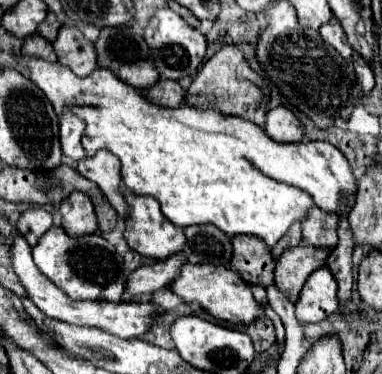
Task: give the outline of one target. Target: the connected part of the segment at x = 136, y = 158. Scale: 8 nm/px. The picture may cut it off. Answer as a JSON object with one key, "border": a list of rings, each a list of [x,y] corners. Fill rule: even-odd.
{"border":[[[18,56],[18,62],[20,66],[28,68],[28,76],[46,94],[46,98],[52,102],[58,114],[68,104],[84,104],[84,106],[70,106],[70,110],[76,112],[78,118],[86,122],[86,130],[82,138],[82,144],[86,146],[86,154],[92,156],[100,148],[106,148],[108,152],[116,154],[122,164],[124,186],[136,194],[148,194],[148,196],[152,194],[160,202],[164,216],[180,228],[194,226],[194,224],[214,224],[220,230],[224,230],[224,234],[228,236],[238,236],[238,234],[256,236],[256,238],[262,238],[268,248],[274,248],[276,242],[288,232],[292,222],[304,222],[308,216],[308,210],[312,210],[314,206],[318,206],[320,210],[328,214],[334,212],[338,216],[350,214],[352,210],[348,204],[348,196],[352,196],[358,190],[358,184],[356,184],[350,162],[330,142],[278,144],[278,142],[270,142],[264,130],[258,128],[256,124],[242,118],[222,116],[216,110],[196,110],[190,106],[182,106],[176,110],[160,110],[160,106],[152,106],[140,94],[140,90],[120,82],[110,70],[104,70],[104,68],[96,68],[84,80],[84,78],[78,78],[72,70],[68,70],[68,66],[62,66],[60,62],[44,62],[44,60],[22,58],[22,56]],[[231,152],[240,154],[244,158],[232,160]]]}

